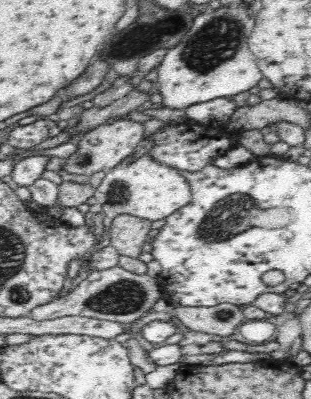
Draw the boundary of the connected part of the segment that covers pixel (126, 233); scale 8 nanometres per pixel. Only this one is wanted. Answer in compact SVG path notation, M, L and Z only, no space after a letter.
M119 214L109 226L108 243L113 245L121 256L138 258L145 250L151 221L130 214Z

